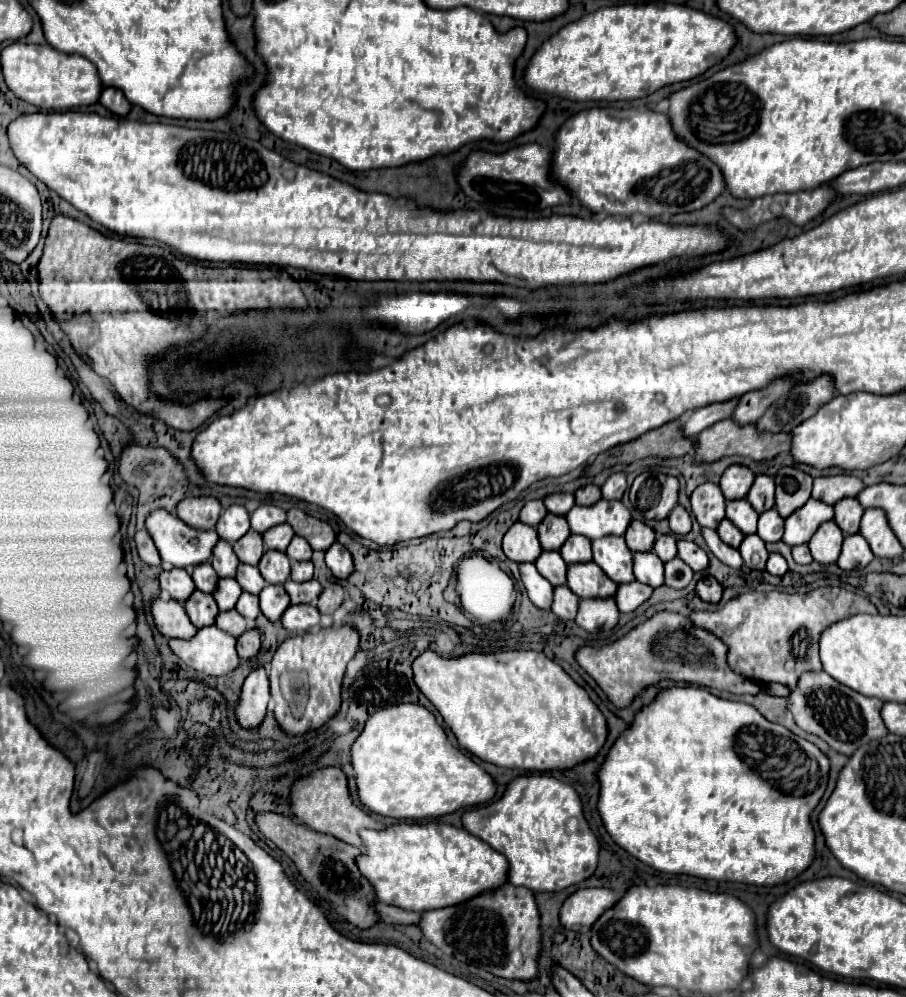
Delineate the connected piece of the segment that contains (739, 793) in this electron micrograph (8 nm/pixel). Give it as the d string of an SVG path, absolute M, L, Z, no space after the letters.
M670 686L656 694L654 702L642 706L636 714L632 724L616 738L612 748L608 750L596 778L600 784L598 790L598 804L596 810L606 832L612 840L624 848L634 858L642 860L648 866L654 866L658 872L668 874L690 874L706 880L720 880L720 882L746 882L746 884L784 884L786 880L796 878L802 870L806 870L814 856L814 830L808 822L810 812L816 808L818 800L822 798L828 782L828 758L804 738L792 734L788 728L766 720L754 706L744 702L732 702L710 694L704 688L694 686Z

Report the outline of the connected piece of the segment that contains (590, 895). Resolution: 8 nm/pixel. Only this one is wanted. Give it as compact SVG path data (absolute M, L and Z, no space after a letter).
M580 888L564 900L560 924L572 932L588 932L592 920L612 902L616 902L616 894L608 888Z

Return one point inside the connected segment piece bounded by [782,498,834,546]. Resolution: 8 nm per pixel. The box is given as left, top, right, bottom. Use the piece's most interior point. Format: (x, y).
(798, 528)

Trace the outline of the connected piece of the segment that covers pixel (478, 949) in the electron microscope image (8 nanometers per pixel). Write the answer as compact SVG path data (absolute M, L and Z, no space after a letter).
M506 882L494 894L482 892L472 900L448 908L422 912L418 926L426 940L460 962L474 964L494 976L510 980L530 980L536 976L536 956L540 952L540 914L534 894L528 888Z

